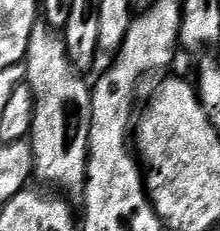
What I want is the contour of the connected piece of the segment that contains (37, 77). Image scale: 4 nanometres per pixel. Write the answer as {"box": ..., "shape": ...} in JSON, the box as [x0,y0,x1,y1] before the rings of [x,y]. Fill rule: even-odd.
{"box":[23,20,91,199],"shape":[[[44,20],[31,28],[31,40],[23,63],[25,82],[35,96],[33,117],[33,173],[36,181],[50,182],[70,199],[80,199],[85,192],[85,177],[89,163],[89,137],[91,136],[90,83],[81,79],[82,71],[71,64],[62,31]]]}

